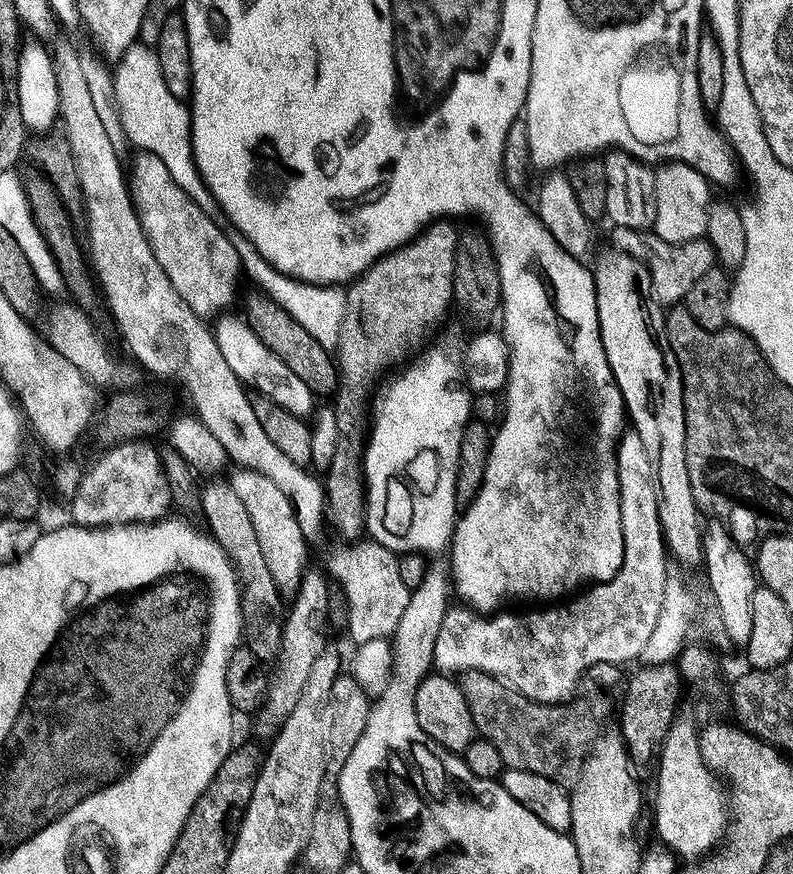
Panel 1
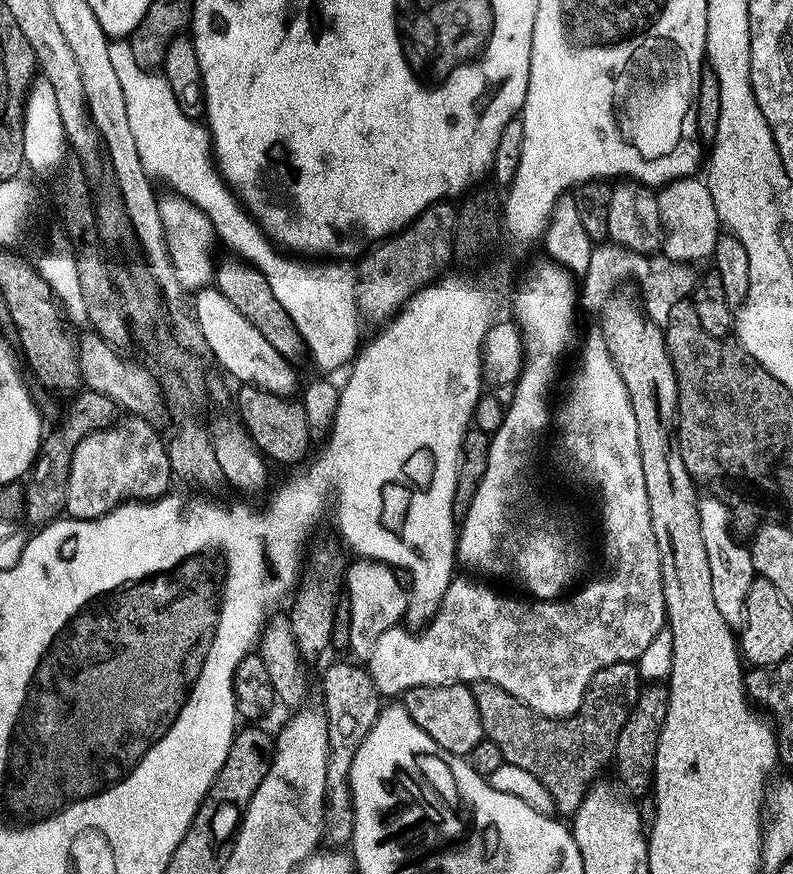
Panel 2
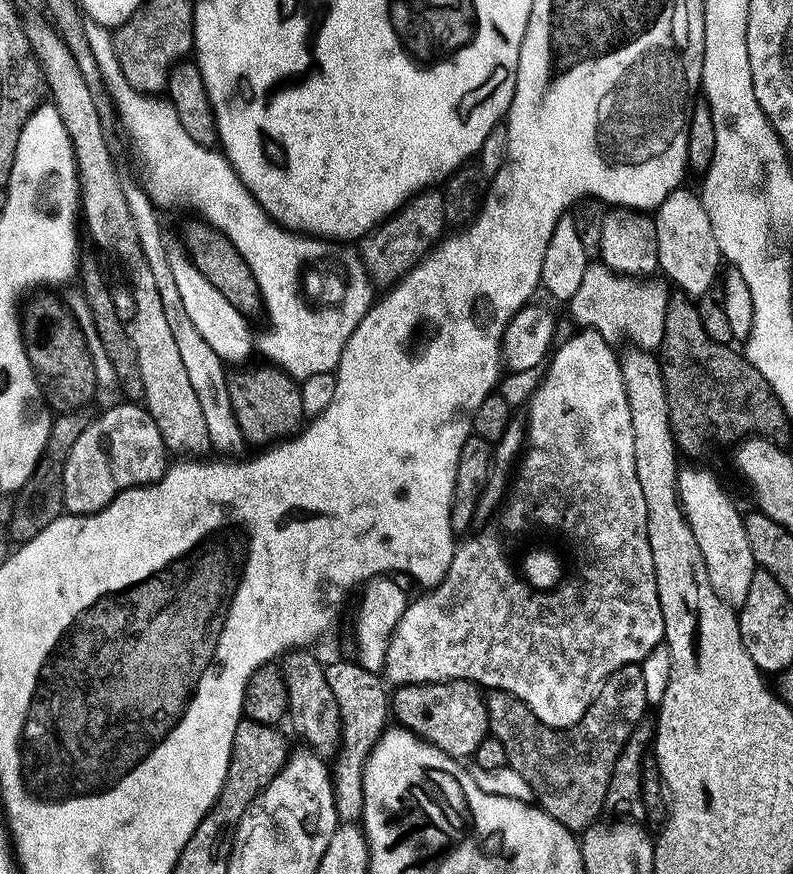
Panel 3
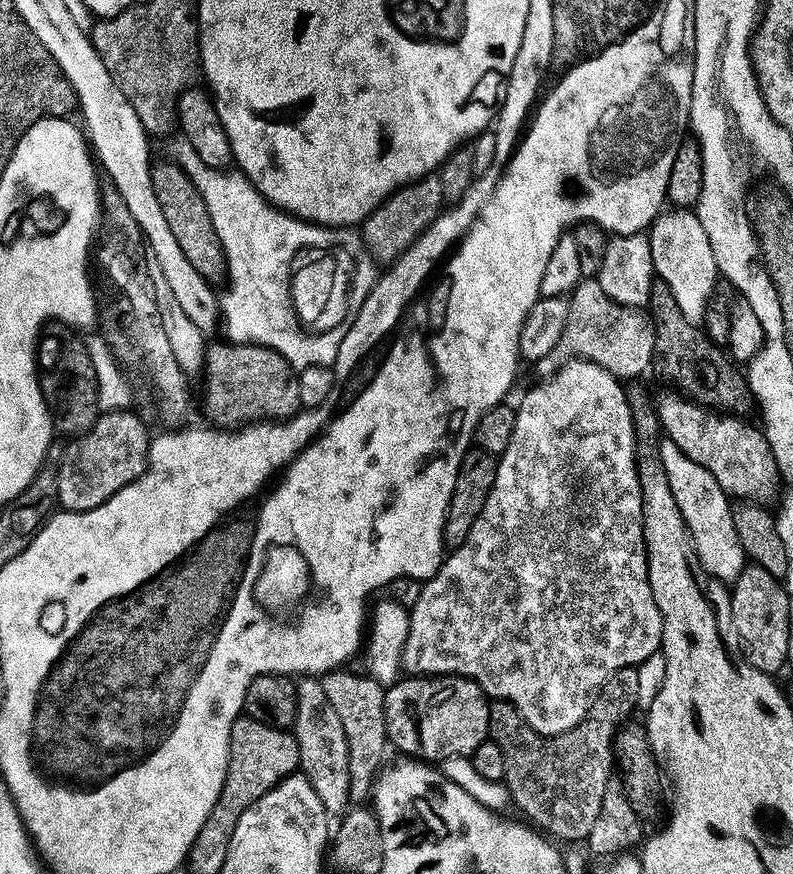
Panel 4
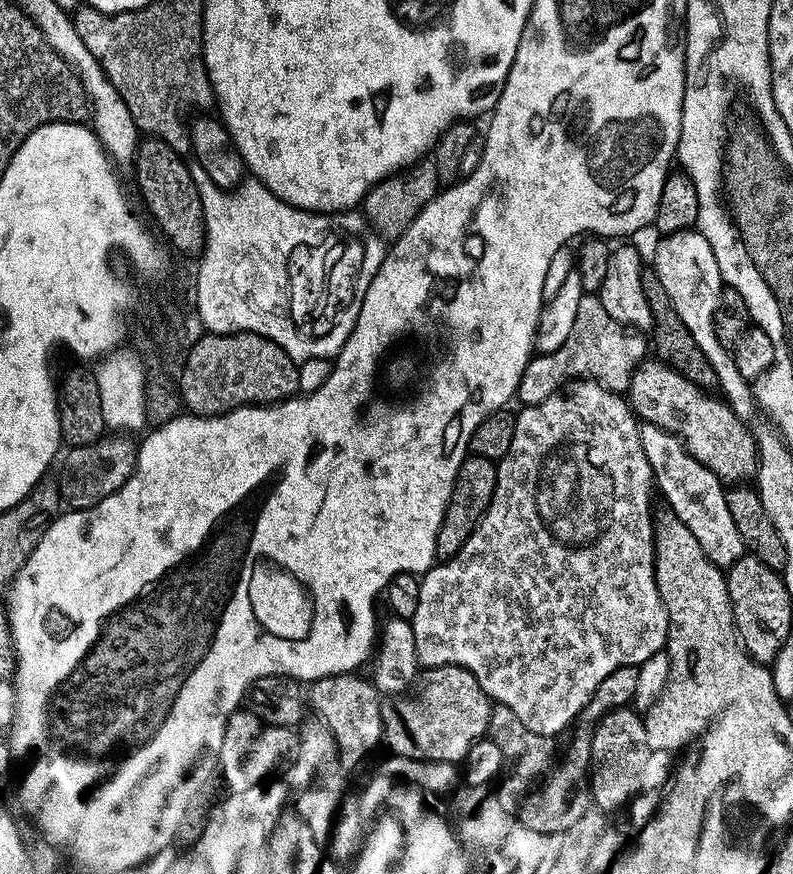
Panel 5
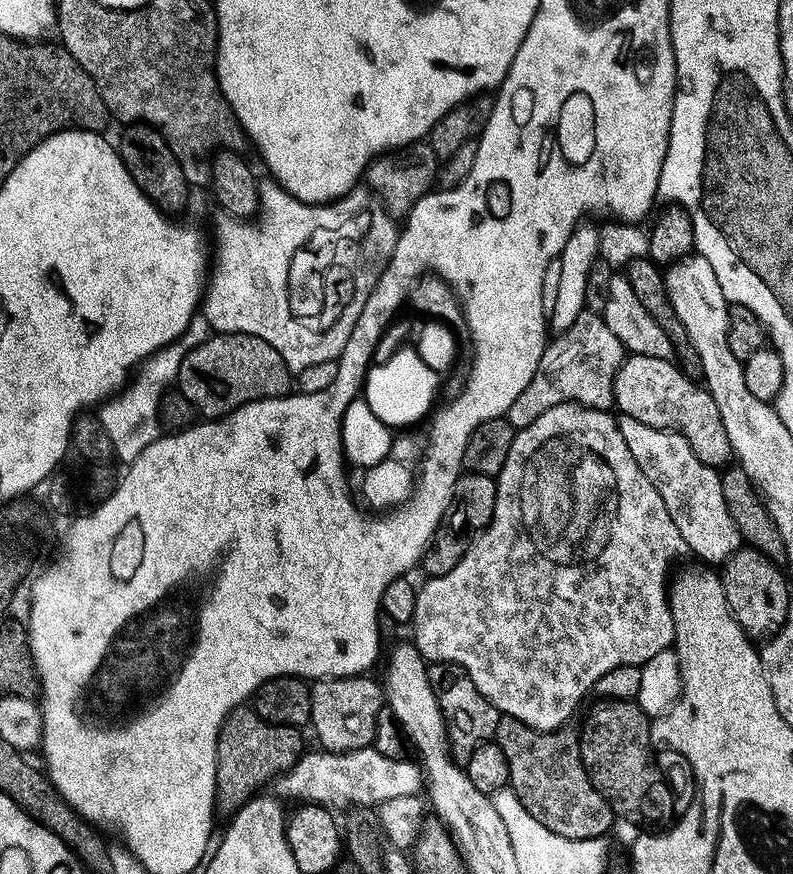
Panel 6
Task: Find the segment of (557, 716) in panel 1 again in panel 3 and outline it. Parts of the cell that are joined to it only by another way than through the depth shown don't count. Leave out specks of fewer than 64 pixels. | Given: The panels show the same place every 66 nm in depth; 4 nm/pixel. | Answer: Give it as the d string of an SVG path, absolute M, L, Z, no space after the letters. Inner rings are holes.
M627 664L617 672L613 672L600 685L600 690L586 710L586 714L582 714L578 723L566 729L551 728L541 724L538 717L522 701L505 692L489 691L485 704L489 733L498 738L498 742L502 742L502 747L506 749L507 767L516 770L526 780L535 803L542 811L550 818L554 818L554 822L573 830L583 830L599 817L596 815L604 808L606 786L610 782L614 762L623 750L633 728L645 719L644 708L649 707L646 682L642 679L640 664Z

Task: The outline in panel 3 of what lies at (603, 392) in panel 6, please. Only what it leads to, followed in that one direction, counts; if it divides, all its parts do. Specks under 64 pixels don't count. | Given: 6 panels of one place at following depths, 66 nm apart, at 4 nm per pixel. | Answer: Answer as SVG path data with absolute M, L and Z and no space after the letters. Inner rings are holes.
M592 260L582 274L577 293L569 300L566 308L577 327L594 329L603 340L607 340L613 346L619 345L619 340L624 339L633 340L636 343L633 345L636 346L659 346L664 333L664 319L668 309L666 297L670 288L663 279L656 279L639 280L631 275L621 275L619 272L613 272L602 261ZM651 292L652 301L647 304L644 299Z

